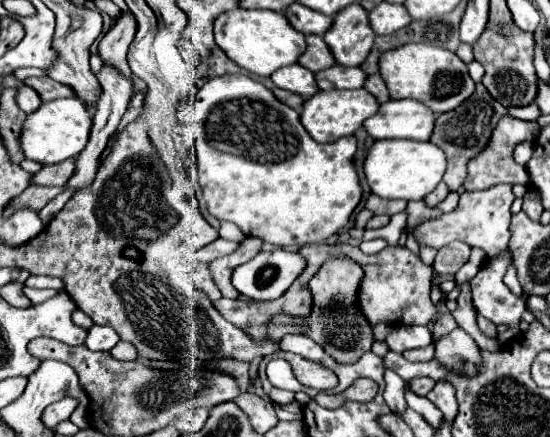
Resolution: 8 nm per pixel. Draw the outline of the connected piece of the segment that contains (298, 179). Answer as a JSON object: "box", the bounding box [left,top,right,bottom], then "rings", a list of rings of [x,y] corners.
{"box":[193,74,361,246],"rings":[[[225,74],[219,78],[209,80],[195,96],[193,102],[193,118],[195,118],[195,136],[197,136],[197,160],[199,160],[199,186],[203,190],[203,198],[207,202],[207,210],[211,216],[215,216],[217,220],[229,220],[233,224],[237,224],[241,228],[241,232],[245,236],[251,238],[259,238],[267,244],[275,244],[275,246],[305,246],[305,244],[317,244],[327,240],[329,236],[337,234],[347,222],[351,212],[355,210],[355,206],[361,200],[361,186],[359,186],[359,178],[353,166],[353,154],[357,150],[357,142],[355,138],[347,136],[347,138],[339,138],[337,142],[331,144],[319,144],[315,142],[305,128],[299,122],[299,114],[281,104],[271,90],[267,90],[263,84],[259,84],[257,80],[245,76],[245,74]]]}

